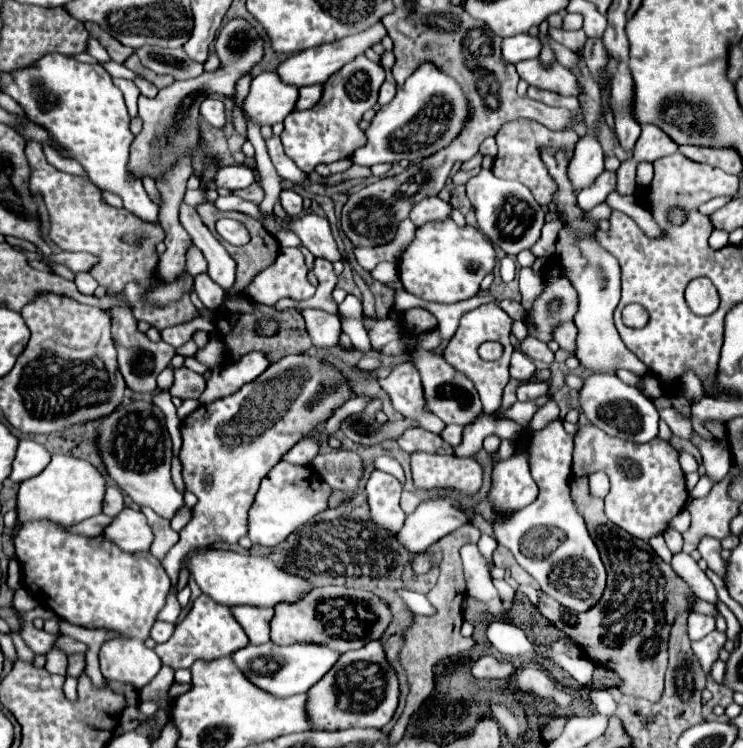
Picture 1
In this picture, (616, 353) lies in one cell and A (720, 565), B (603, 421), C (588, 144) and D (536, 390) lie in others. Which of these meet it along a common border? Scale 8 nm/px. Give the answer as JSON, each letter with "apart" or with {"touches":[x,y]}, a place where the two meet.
{"A":"apart","B":{"touches":[600,372]},"C":{"touches":[569,178]},"D":"apart"}

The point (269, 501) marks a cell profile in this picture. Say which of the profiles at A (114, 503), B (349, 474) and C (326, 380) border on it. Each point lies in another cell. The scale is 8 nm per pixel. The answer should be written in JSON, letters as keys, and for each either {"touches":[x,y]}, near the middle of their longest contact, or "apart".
{"A":"apart","B":{"touches":[320,477]},"C":{"touches":[254,496]}}

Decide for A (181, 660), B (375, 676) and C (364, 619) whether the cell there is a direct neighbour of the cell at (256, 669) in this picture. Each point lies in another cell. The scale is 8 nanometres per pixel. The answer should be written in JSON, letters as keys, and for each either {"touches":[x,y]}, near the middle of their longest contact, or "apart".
{"A":{"touches":[239,649]},"B":{"touches":[324,675]},"C":{"touches":[307,642]}}

